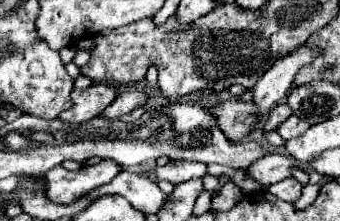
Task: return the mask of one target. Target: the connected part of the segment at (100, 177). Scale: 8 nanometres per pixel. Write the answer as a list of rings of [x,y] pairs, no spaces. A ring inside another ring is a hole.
[[[99,161],[97,165],[87,165],[77,171],[67,171],[57,165],[47,173],[49,199],[55,203],[73,203],[99,185],[113,181],[119,171],[121,167],[113,161]]]

